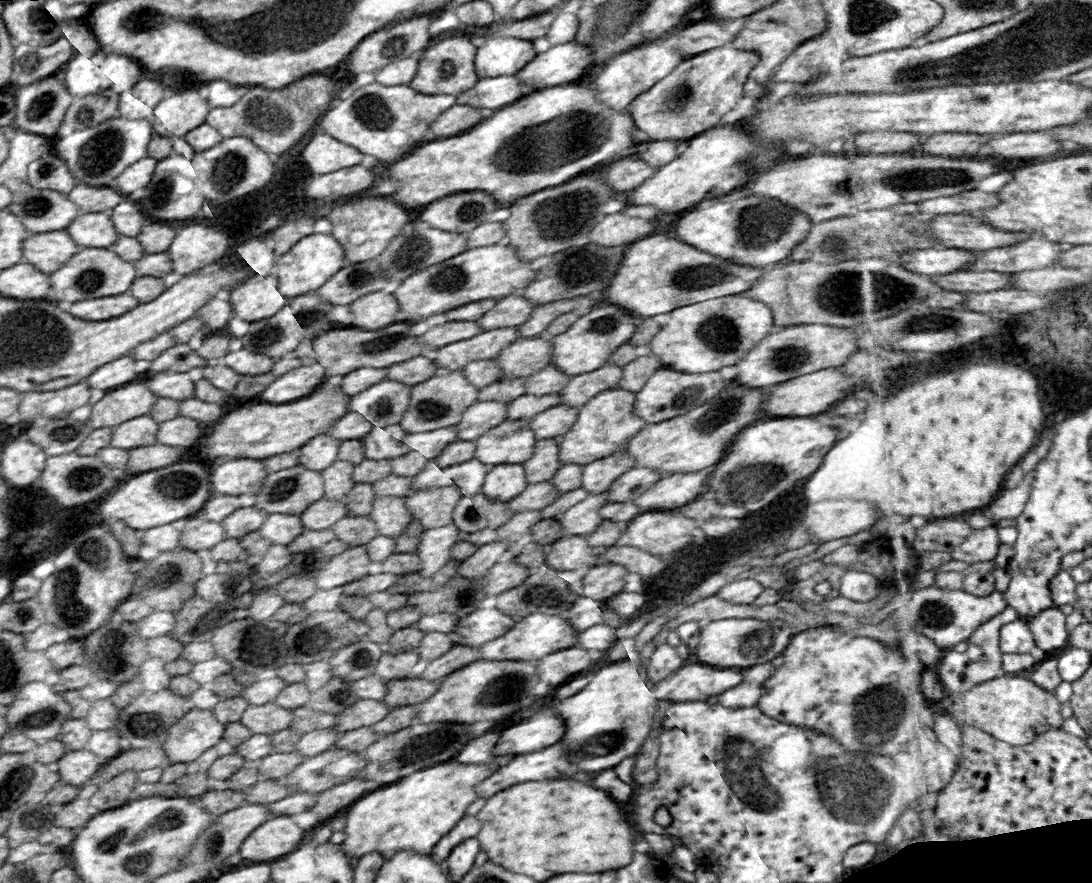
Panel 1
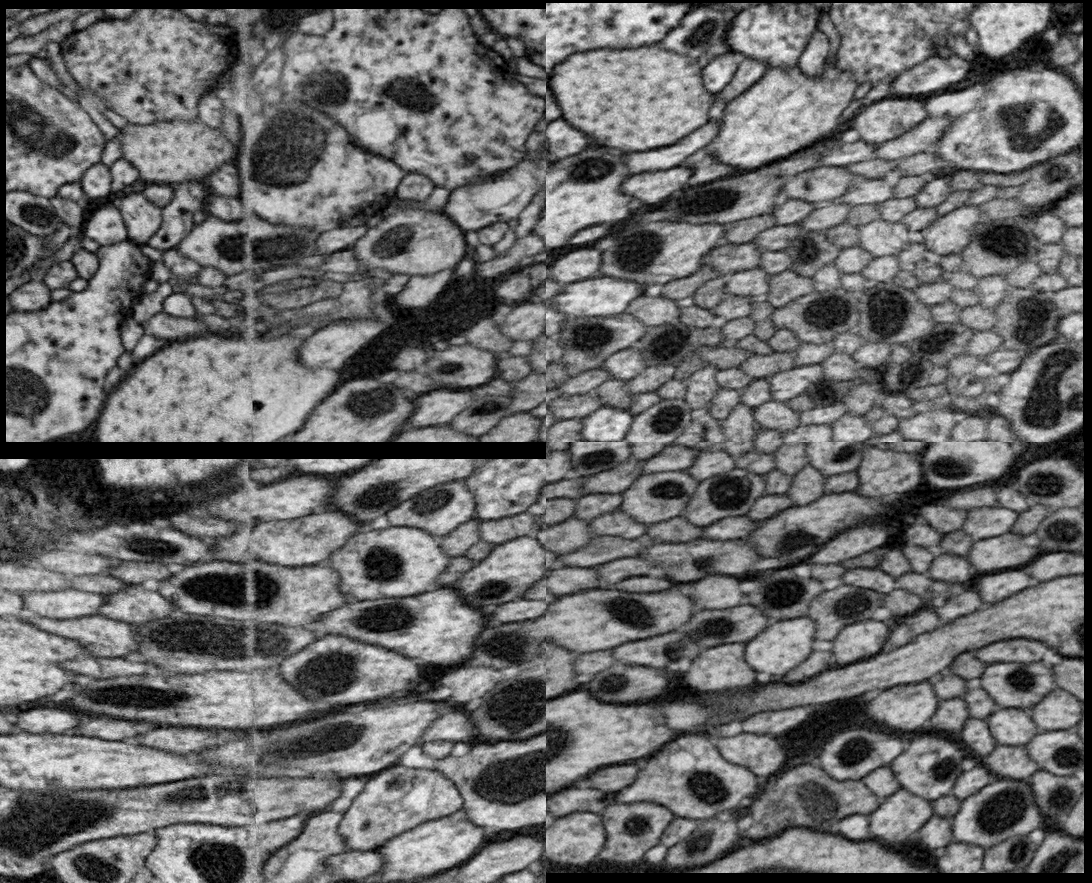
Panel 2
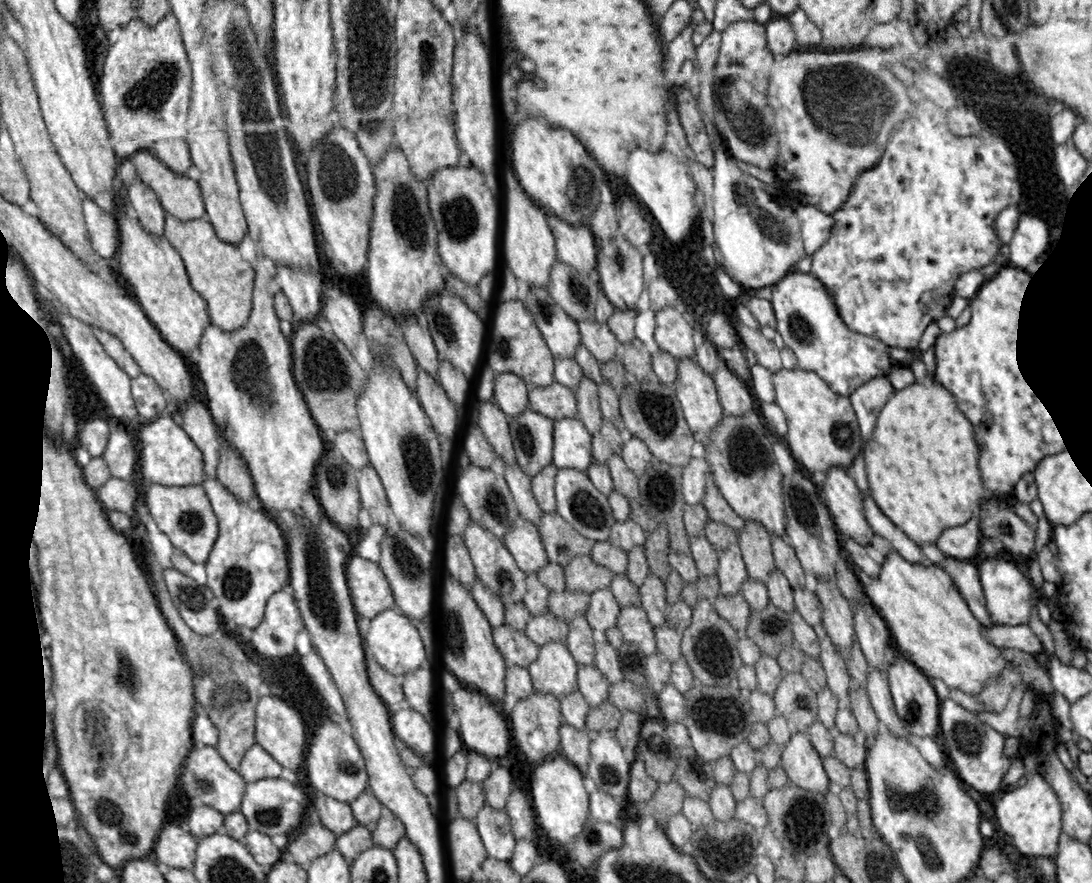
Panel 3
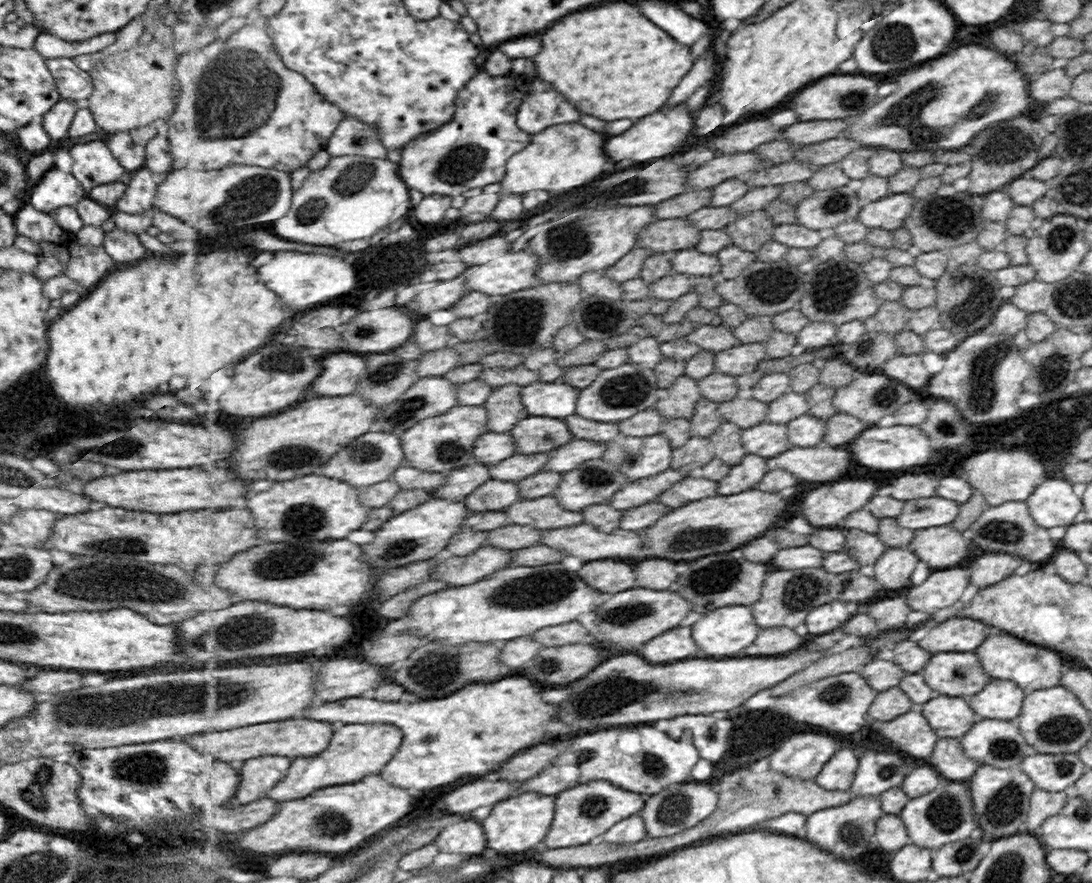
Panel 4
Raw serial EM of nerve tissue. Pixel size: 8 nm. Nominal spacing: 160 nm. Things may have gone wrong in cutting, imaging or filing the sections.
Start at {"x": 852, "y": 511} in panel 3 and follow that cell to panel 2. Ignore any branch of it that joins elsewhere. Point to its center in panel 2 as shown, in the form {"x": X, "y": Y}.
{"x": 654, "y": 188}

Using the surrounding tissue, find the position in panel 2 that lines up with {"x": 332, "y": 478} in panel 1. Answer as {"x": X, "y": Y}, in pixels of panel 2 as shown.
{"x": 812, "y": 457}

